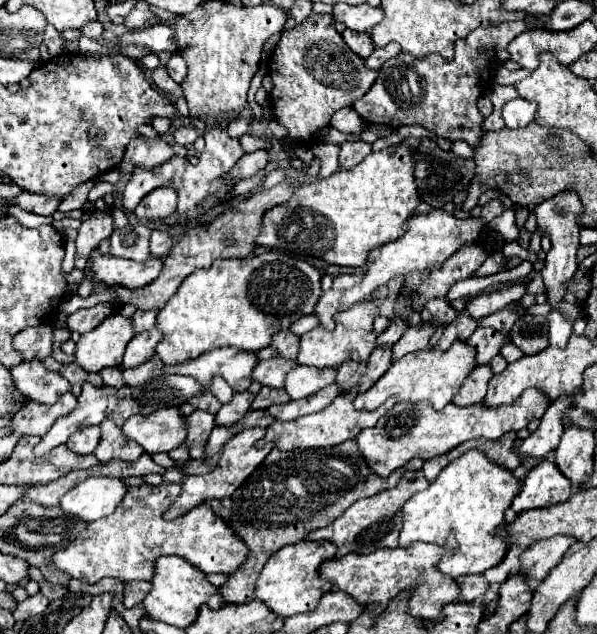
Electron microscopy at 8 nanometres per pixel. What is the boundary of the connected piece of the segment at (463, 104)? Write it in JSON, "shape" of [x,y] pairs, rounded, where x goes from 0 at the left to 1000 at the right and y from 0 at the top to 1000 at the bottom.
{"shape":[[[883,28],[866,35],[843,35],[836,41],[799,44],[779,63],[765,66],[762,91],[755,98],[739,95],[739,88],[715,88],[712,95],[698,95],[695,88],[668,82],[635,107],[631,126],[618,145],[591,164],[591,170],[615,196],[645,196],[652,202],[698,196],[745,221],[776,221],[792,230],[809,208],[812,186],[799,174],[799,155],[809,148],[809,129],[816,132],[816,114],[822,126],[822,85],[829,85],[829,79],[843,79],[846,69],[853,69],[879,47],[886,47]]]}

